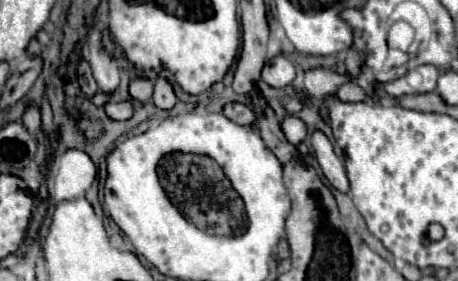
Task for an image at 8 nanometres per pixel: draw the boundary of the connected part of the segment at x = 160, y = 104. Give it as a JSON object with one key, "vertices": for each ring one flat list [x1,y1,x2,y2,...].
{"vertices":[[159,74,157,78,157,84,155,84,155,90,153,90,153,104,161,110,171,110,175,104,177,104,177,96,173,92,173,86,171,82]]}

